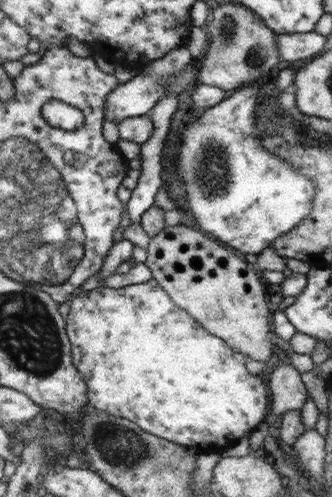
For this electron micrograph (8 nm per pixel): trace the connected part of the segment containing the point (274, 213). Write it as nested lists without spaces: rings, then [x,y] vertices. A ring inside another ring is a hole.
[[[257,80],[253,84],[238,88],[221,104],[194,117],[181,134],[175,153],[177,174],[183,182],[185,198],[189,204],[186,211],[194,216],[200,230],[215,236],[220,242],[239,250],[244,255],[257,256],[308,216],[315,193],[310,179],[285,160],[274,156],[271,150],[264,148],[260,130],[256,126],[258,118],[254,114],[260,94],[259,84],[262,83],[264,81]]]

